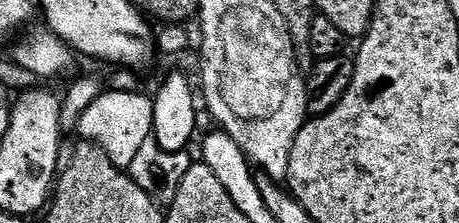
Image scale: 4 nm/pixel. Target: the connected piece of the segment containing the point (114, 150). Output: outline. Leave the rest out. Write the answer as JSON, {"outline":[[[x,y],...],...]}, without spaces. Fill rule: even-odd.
{"outline":[[[105,90],[95,98],[87,110],[78,118],[76,131],[81,132],[82,141],[99,146],[115,166],[128,169],[144,140],[153,134],[153,102],[141,92]]]}

